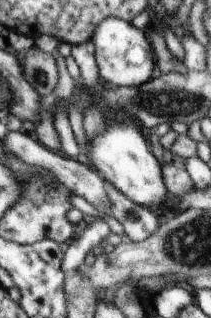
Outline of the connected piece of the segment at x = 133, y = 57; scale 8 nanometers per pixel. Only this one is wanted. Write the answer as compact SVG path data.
M112 16L103 19L103 22L95 27L91 41L94 44L94 57L102 81L119 87L133 86L137 89L158 73L156 63L153 62L153 51L145 33L134 27L131 22Z

